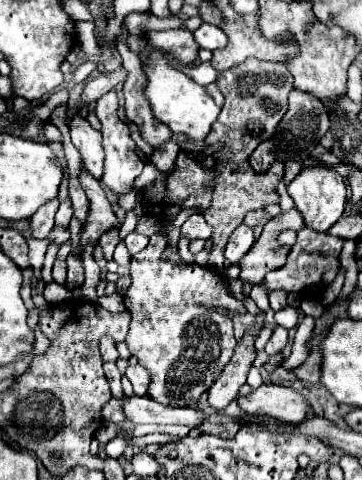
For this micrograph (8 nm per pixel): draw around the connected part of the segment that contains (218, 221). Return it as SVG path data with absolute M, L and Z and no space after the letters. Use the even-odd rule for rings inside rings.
M247 58L245 62L221 72L217 78L217 86L225 96L225 106L221 110L219 120L213 124L209 136L205 138L205 144L221 144L215 152L215 166L217 170L221 170L221 178L217 178L213 202L203 214L207 224L213 226L213 246L209 252L211 268L225 266L225 244L249 210L261 210L267 204L279 202L277 184L284 176L284 165L272 165L267 172L257 174L249 166L249 156L263 140L273 138L277 134L277 124L281 122L289 106L287 96L293 90L293 76L283 64Z

